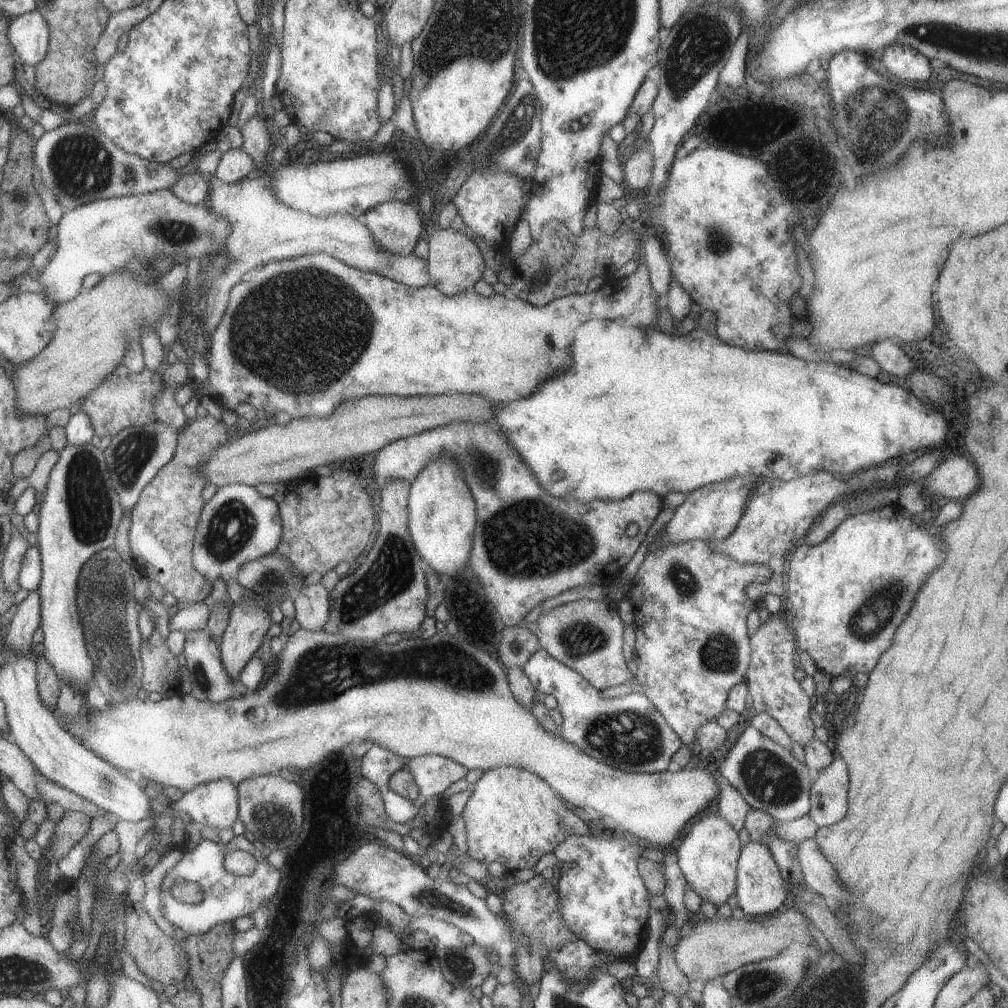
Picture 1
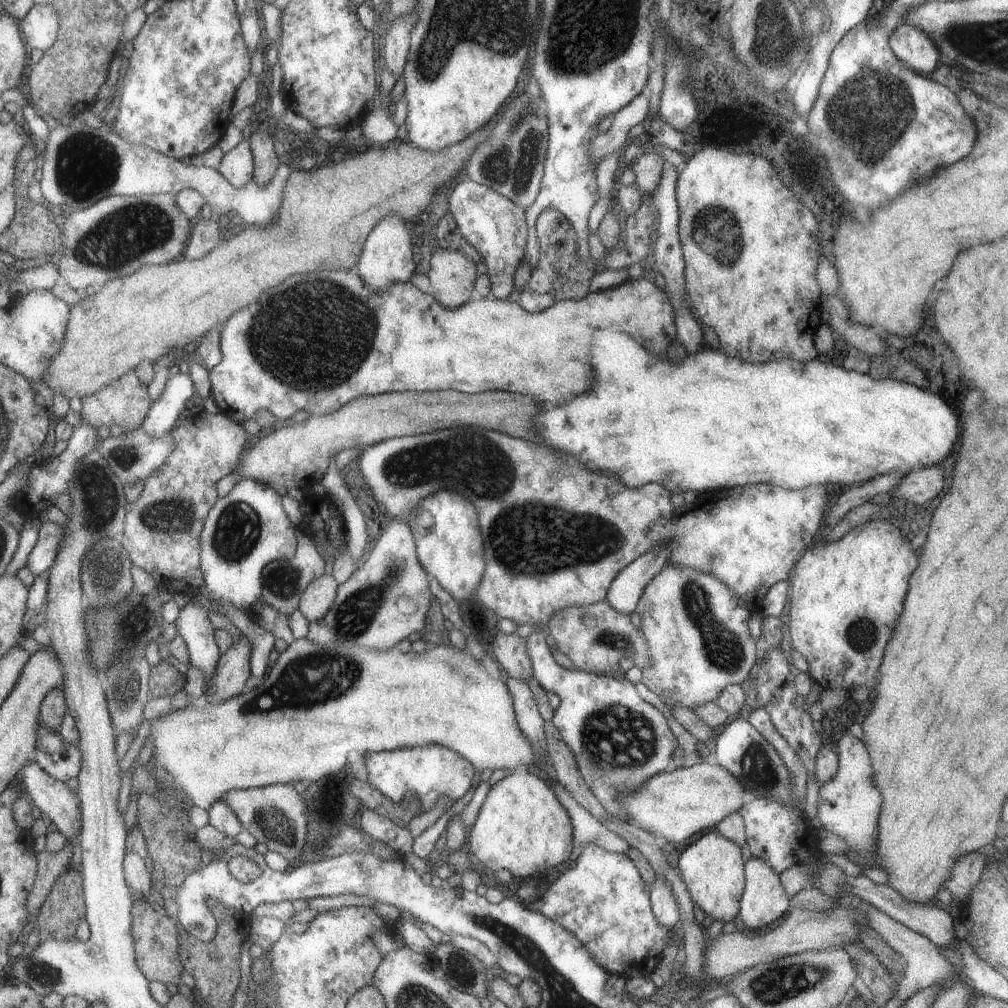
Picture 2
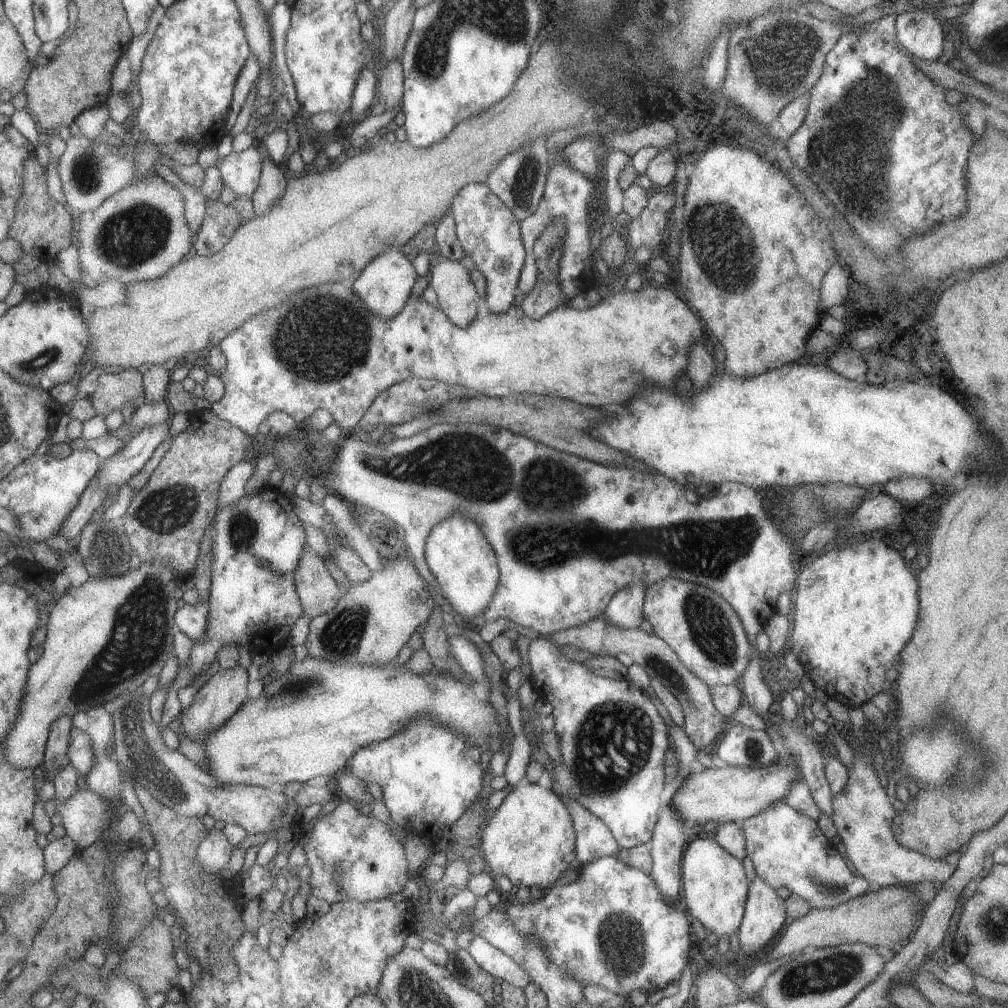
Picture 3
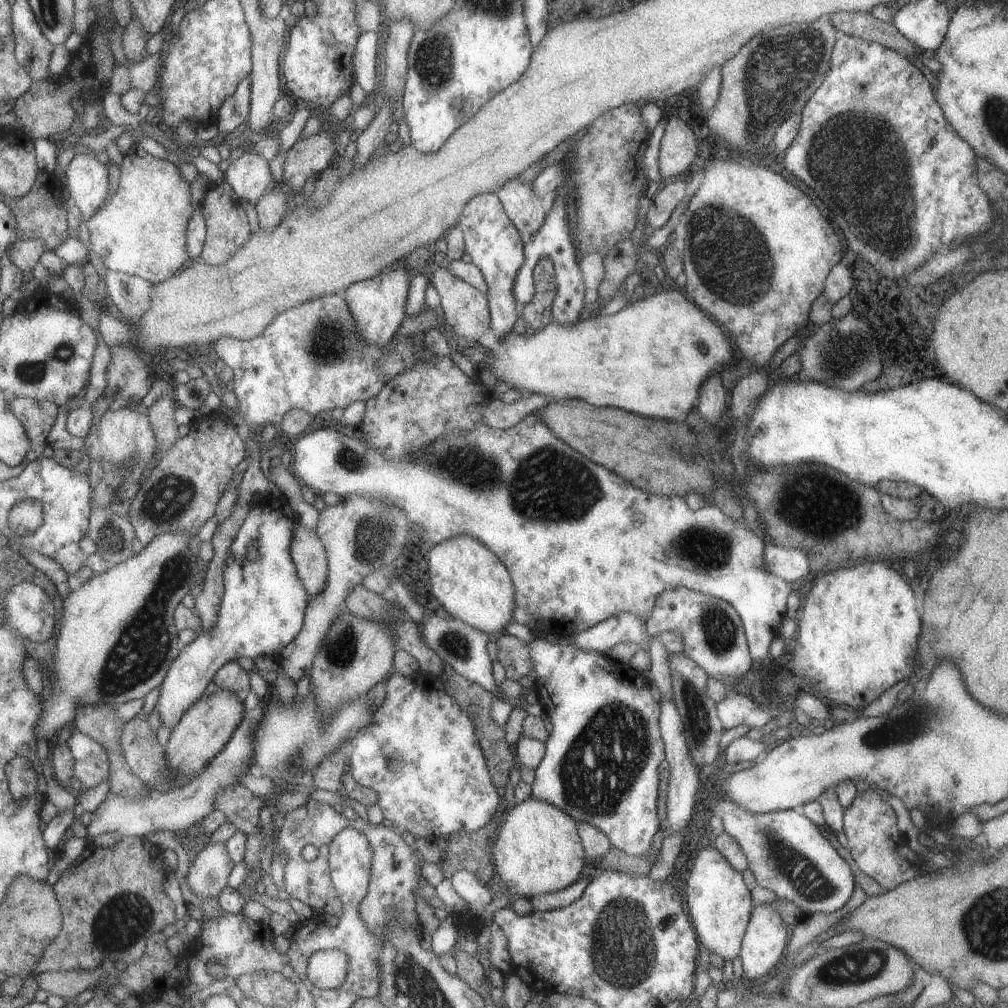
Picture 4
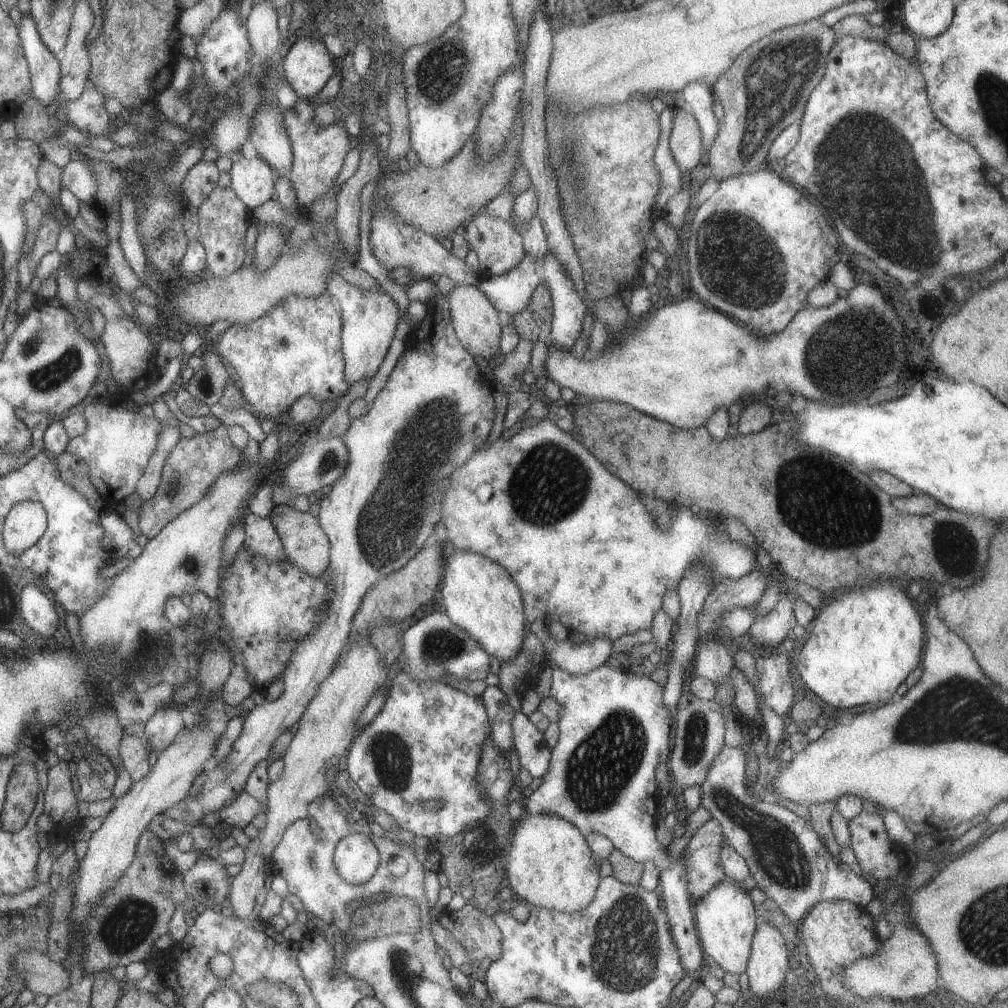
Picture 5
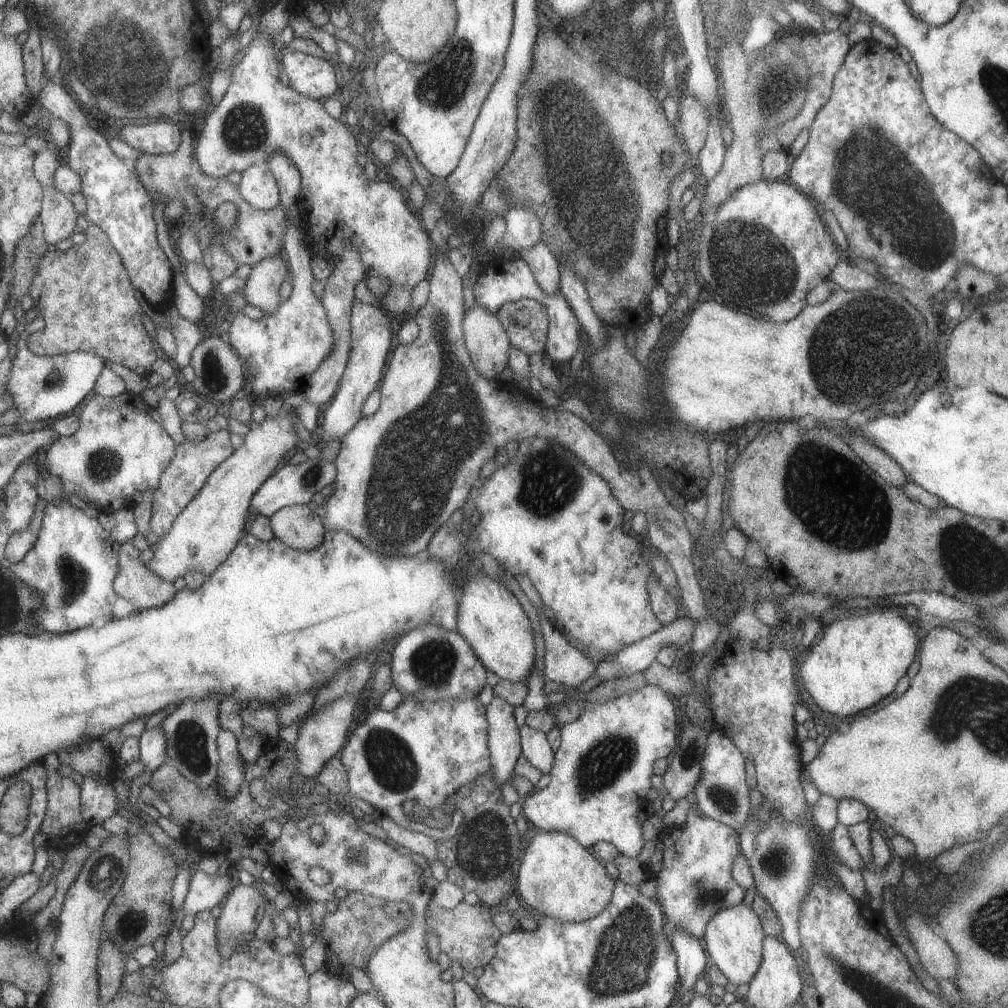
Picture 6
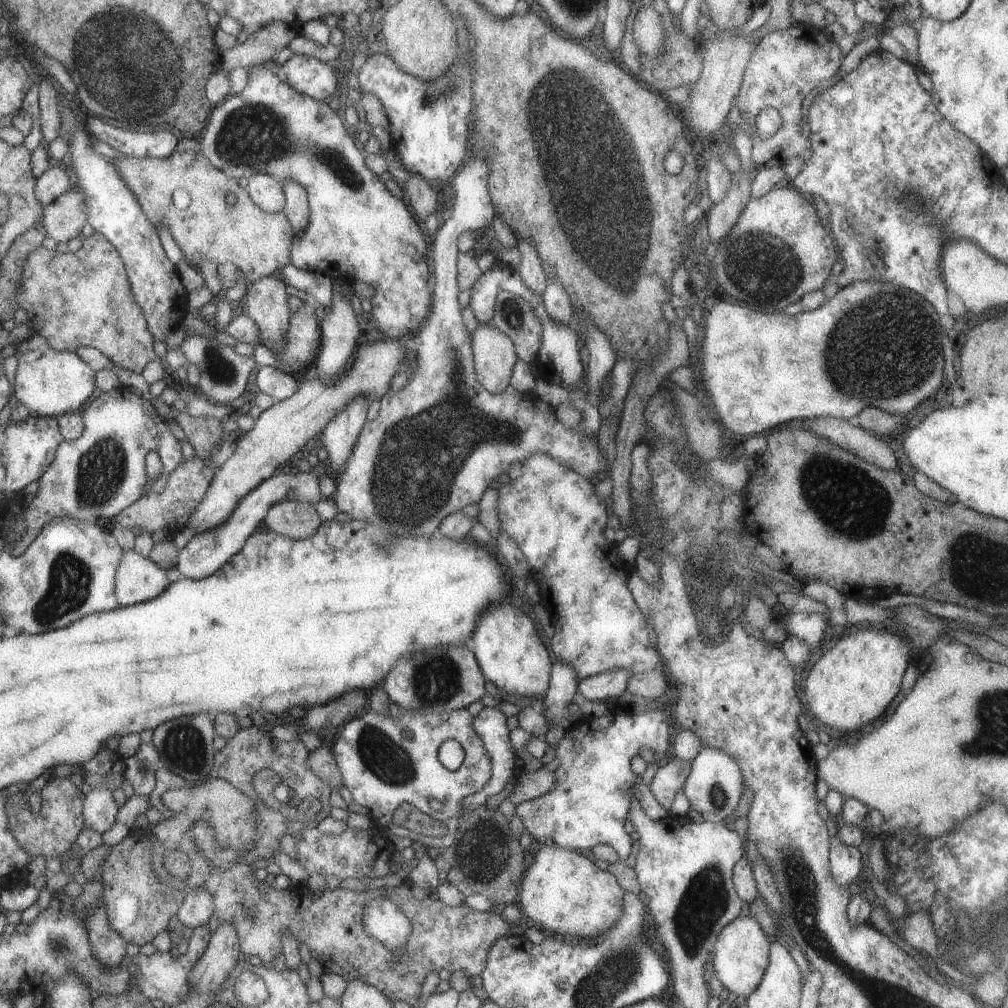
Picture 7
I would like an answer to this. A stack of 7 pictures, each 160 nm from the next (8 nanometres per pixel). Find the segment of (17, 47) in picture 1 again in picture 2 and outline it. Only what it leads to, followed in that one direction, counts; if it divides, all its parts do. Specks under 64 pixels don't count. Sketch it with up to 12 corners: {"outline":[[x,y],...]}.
{"outline":[[51,2],[34,4],[18,23],[27,50],[45,51],[59,32]]}

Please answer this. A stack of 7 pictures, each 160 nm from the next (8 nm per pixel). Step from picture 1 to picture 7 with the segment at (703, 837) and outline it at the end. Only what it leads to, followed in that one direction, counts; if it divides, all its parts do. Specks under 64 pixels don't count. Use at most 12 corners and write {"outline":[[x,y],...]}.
{"outline":[[751,916],[733,918],[713,944],[713,969],[747,998],[768,965],[770,940]]}

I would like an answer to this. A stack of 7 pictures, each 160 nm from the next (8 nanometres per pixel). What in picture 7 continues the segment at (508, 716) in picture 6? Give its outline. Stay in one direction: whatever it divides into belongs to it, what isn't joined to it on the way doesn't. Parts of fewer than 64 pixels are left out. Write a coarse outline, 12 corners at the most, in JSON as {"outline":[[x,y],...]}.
{"outline":[[483,707],[472,718],[491,761],[485,786],[460,800],[461,811],[486,798],[513,780],[513,757],[506,718],[497,707]]}

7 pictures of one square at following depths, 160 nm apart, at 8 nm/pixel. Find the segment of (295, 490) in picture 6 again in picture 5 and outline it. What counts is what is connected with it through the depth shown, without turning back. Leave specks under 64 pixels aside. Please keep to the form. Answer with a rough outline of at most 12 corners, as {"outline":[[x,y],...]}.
{"outline":[[306,434],[301,456],[269,483],[274,506],[319,495],[345,470],[341,437]]}

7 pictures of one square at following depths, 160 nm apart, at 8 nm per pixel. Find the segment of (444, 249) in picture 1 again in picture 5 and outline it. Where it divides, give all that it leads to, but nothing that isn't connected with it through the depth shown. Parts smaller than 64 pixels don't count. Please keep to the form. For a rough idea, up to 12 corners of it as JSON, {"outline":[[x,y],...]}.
{"outline":[[473,285],[448,292],[449,320],[463,349],[489,361],[501,318]]}

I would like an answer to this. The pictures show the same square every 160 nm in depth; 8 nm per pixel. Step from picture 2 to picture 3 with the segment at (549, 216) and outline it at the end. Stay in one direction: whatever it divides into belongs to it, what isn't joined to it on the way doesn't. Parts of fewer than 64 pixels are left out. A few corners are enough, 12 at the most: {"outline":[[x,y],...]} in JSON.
{"outline":[[562,219],[545,227],[532,246],[534,285],[520,302],[540,319],[567,304],[558,268]]}

